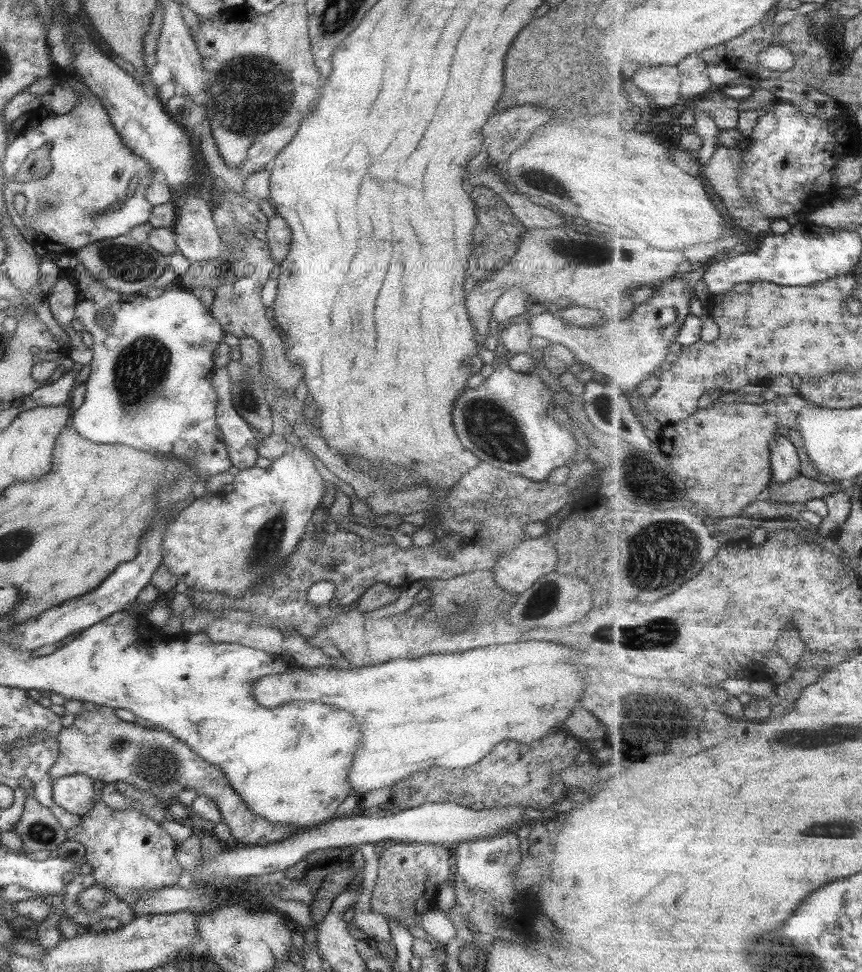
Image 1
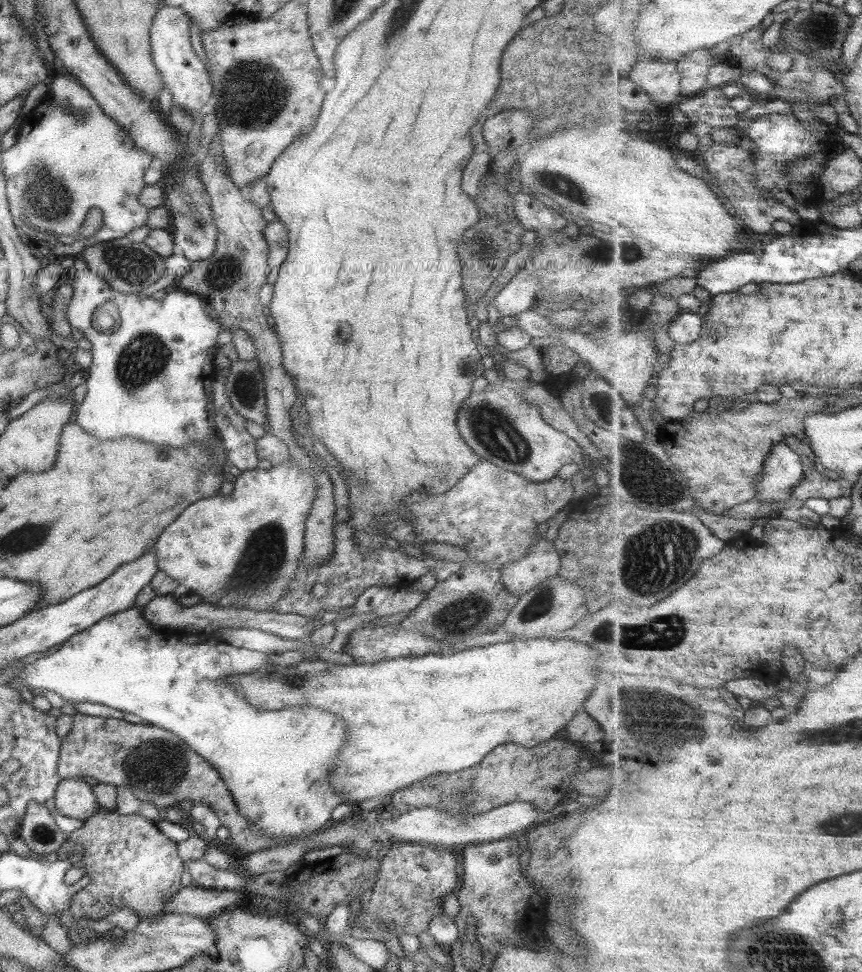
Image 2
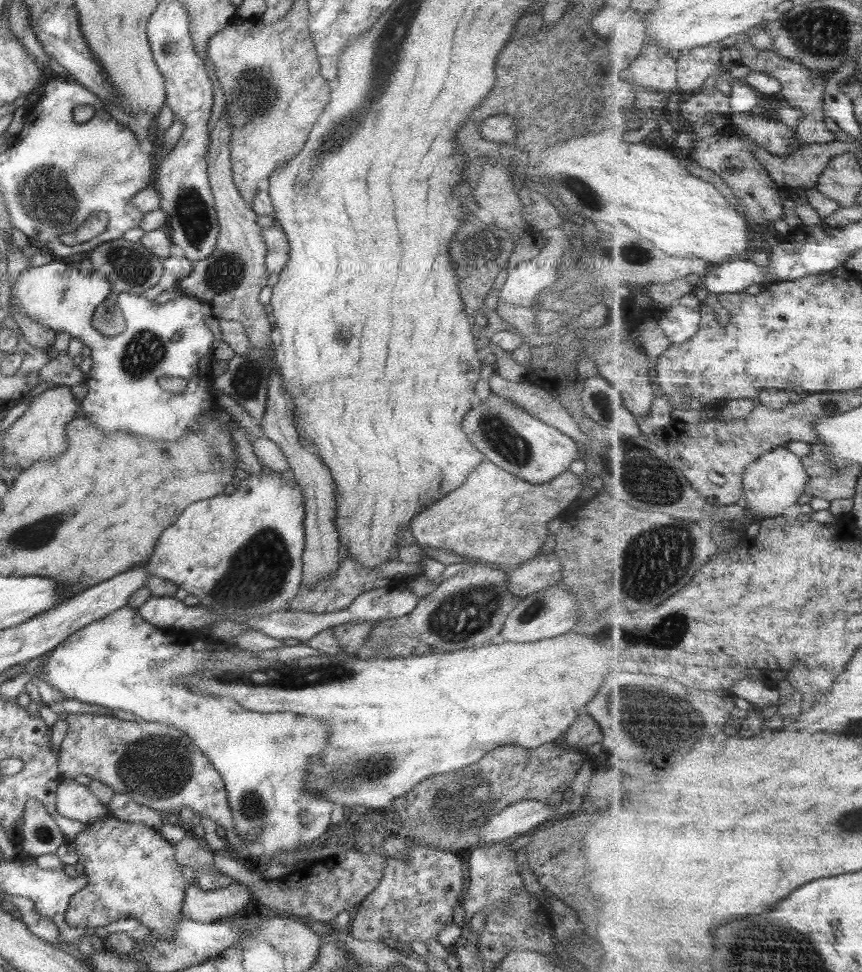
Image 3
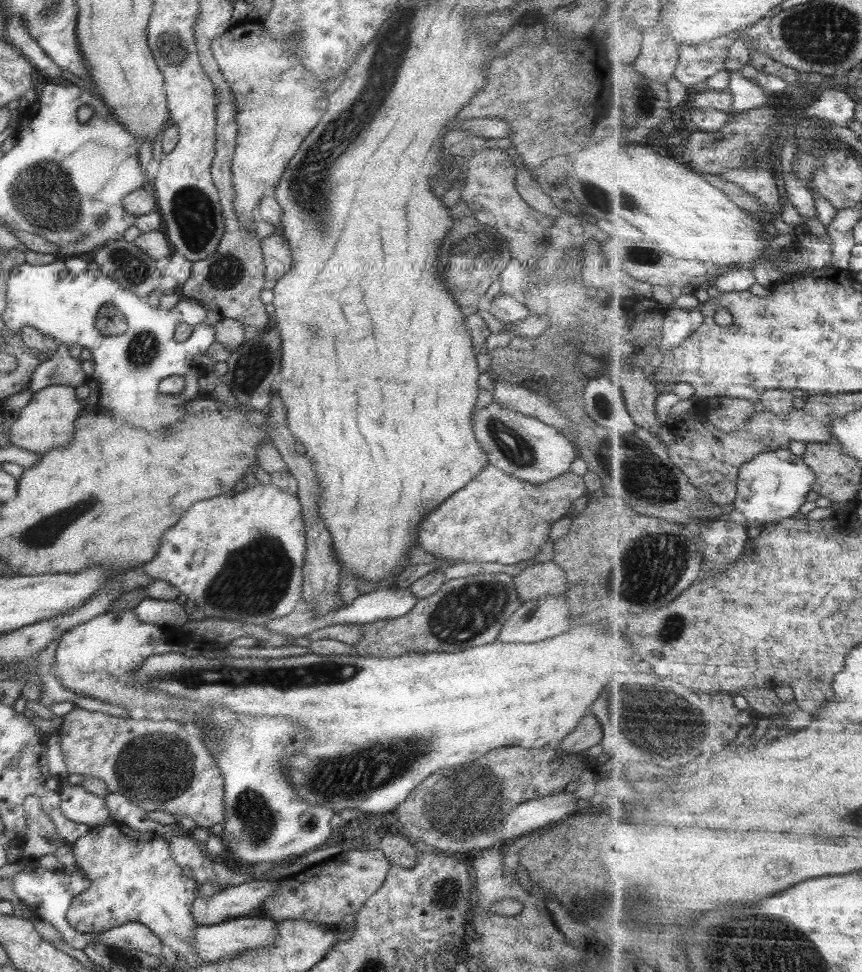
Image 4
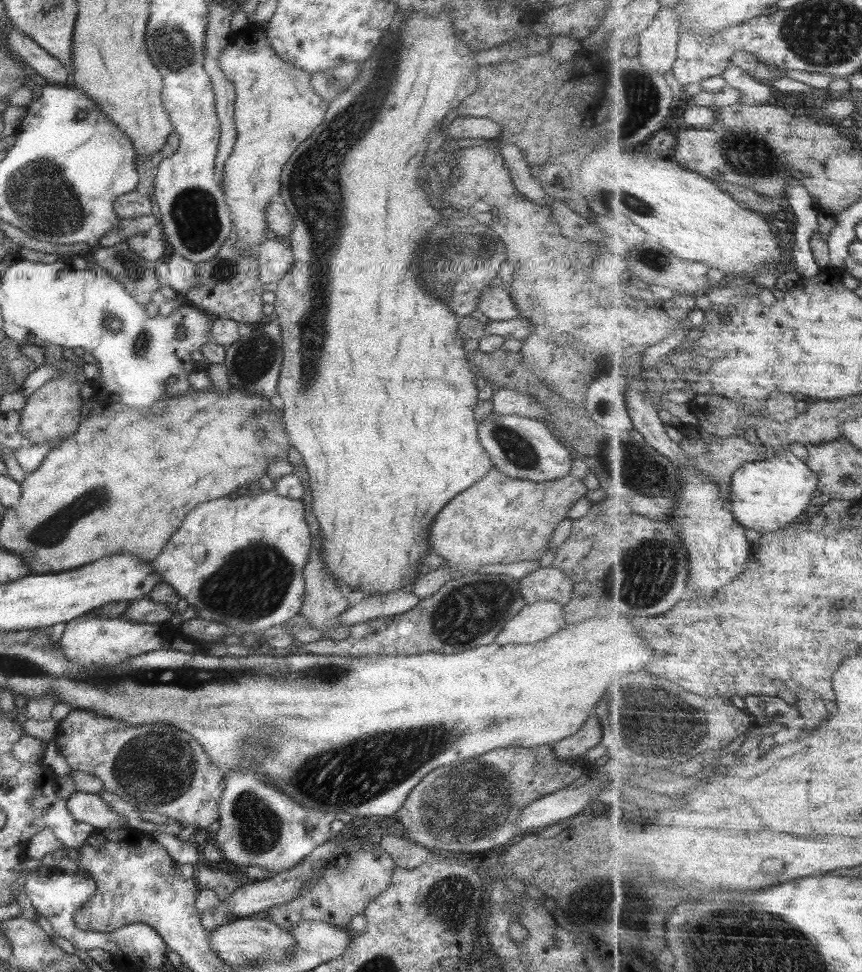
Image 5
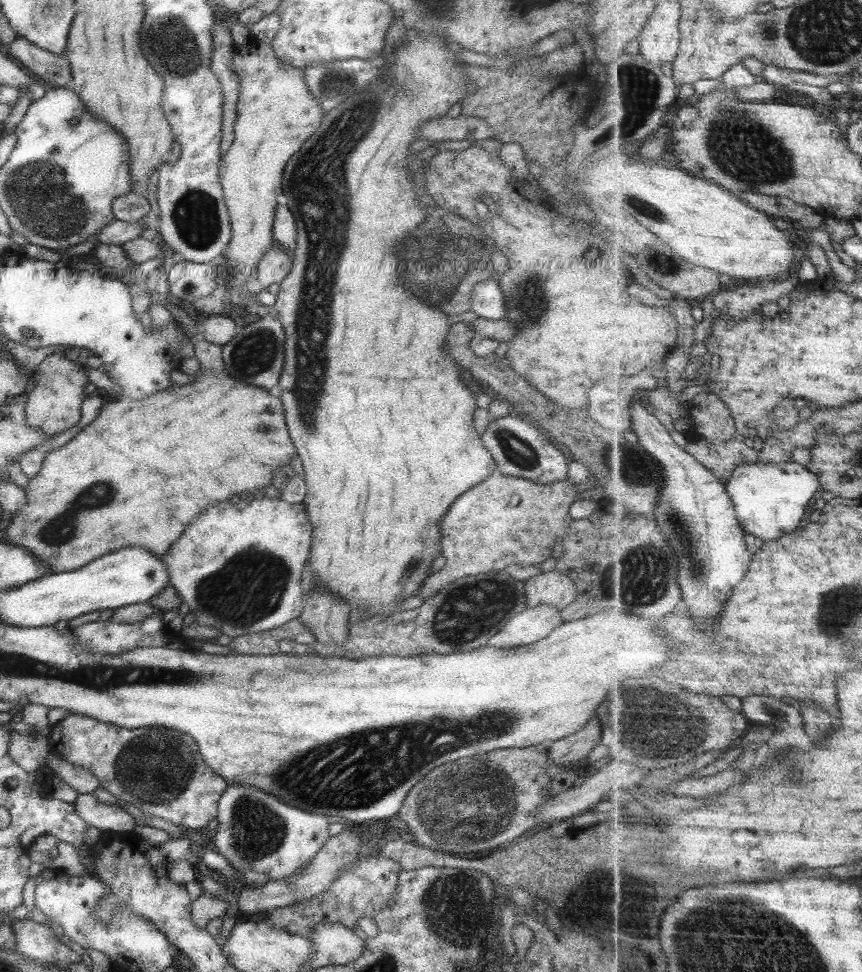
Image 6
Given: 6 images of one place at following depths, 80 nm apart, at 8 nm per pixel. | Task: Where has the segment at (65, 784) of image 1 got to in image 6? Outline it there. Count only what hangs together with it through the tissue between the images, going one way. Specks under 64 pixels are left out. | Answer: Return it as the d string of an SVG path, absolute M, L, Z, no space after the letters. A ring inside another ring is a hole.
M78 794L73 804L73 812L85 825L101 832L123 833L134 828L133 818L117 805L97 802L91 794Z

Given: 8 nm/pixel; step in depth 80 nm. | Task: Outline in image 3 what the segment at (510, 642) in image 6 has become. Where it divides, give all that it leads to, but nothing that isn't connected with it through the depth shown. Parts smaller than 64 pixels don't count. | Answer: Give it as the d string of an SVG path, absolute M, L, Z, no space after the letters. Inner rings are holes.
M556 584L519 599L518 603L507 613L501 628L501 638L507 642L533 642L541 638L553 638L565 634L573 628L577 620L577 605L573 595L565 586Z

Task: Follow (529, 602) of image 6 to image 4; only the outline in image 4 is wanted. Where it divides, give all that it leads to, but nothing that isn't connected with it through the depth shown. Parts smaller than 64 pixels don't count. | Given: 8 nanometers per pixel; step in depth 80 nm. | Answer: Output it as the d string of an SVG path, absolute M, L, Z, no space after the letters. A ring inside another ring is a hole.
M552 561L527 566L513 580L521 602L537 600L542 596L565 596L563 571Z

